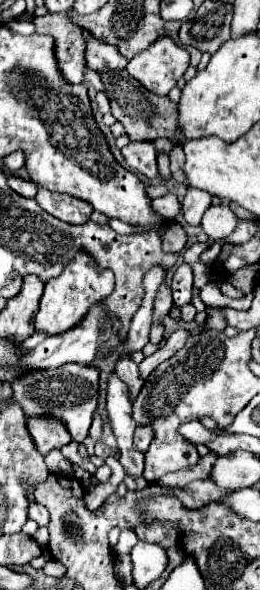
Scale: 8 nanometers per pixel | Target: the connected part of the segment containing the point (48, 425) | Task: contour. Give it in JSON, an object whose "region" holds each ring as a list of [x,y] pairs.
{"region":[[[27,419],[27,427],[43,455],[71,441],[71,435],[67,435],[67,429],[61,423],[55,423],[53,419]]]}

